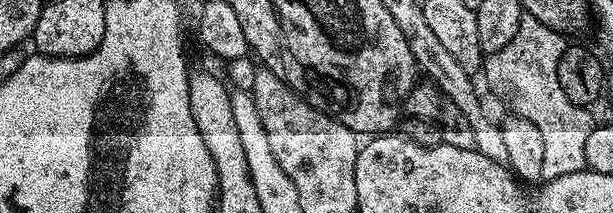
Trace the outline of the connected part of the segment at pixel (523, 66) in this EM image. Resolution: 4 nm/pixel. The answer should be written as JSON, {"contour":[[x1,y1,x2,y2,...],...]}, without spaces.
{"contour":[[526,17,518,26,516,37,504,45,495,55,489,56,484,63,486,83,498,99,503,99,515,115,524,117,540,129,544,140,544,173,542,179,549,181,576,173,586,167,584,149,588,145,588,133,596,126,596,119,585,107,572,105,560,89,558,66,560,57,568,46,559,32,540,21]]}

